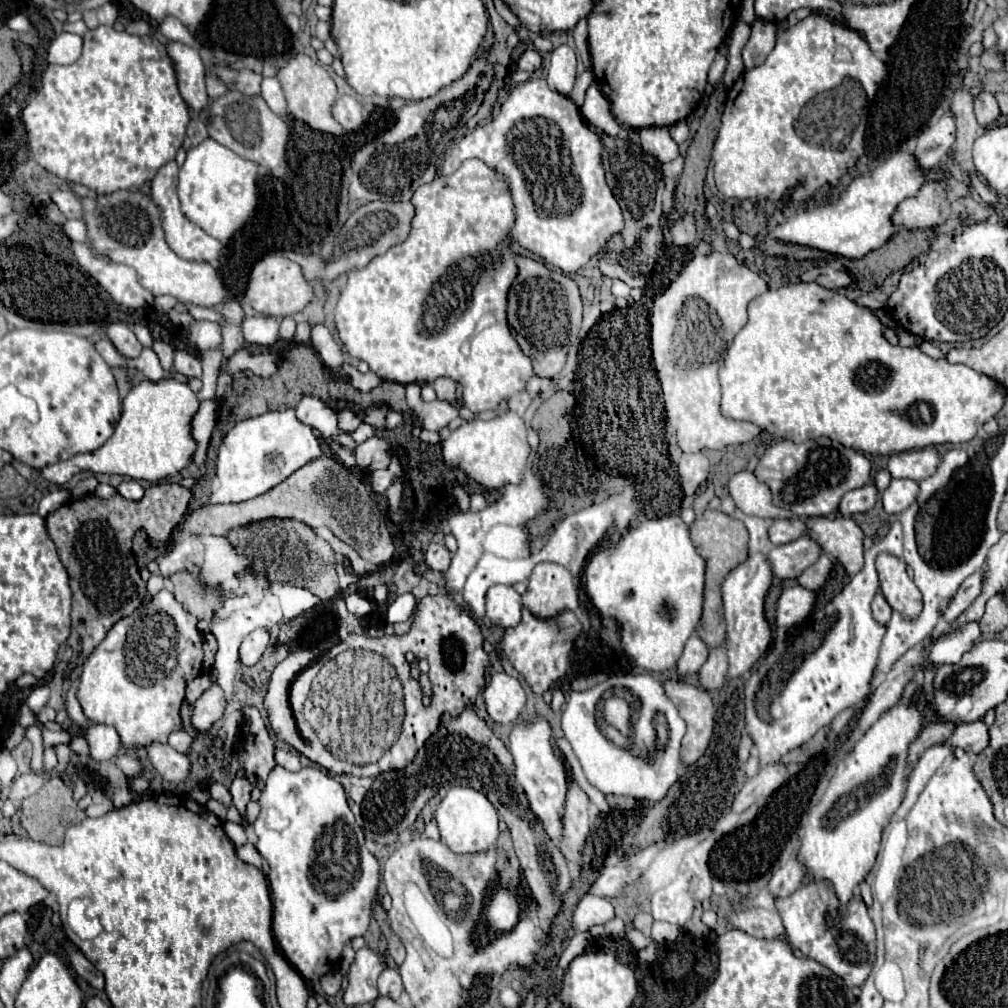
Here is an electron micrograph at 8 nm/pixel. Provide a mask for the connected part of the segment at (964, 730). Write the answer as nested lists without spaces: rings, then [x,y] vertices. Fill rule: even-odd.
[[[978,720],[970,724],[958,724],[952,732],[952,748],[962,748],[972,754],[980,754],[988,746],[988,726]]]

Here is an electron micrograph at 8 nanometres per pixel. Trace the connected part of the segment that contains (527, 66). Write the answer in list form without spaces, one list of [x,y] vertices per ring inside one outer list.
[[[528,48],[517,62],[518,69],[526,70],[526,72],[530,72],[530,74],[538,72],[540,66],[542,66],[542,58],[540,58],[540,54],[538,54],[538,51],[534,50],[534,48]]]

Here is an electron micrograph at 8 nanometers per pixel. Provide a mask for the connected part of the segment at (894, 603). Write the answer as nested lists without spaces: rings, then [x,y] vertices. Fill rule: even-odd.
[[[894,554],[876,556],[876,572],[880,578],[880,590],[892,610],[914,618],[922,610],[922,596],[912,578],[906,572],[906,562]]]

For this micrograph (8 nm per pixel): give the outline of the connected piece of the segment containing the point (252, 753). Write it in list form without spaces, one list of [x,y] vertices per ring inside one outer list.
[[[244,706],[242,710],[249,733],[244,740],[240,764],[248,776],[254,776],[256,780],[264,782],[268,772],[276,766],[274,742],[268,734],[268,728],[266,728],[260,712],[252,706]]]

